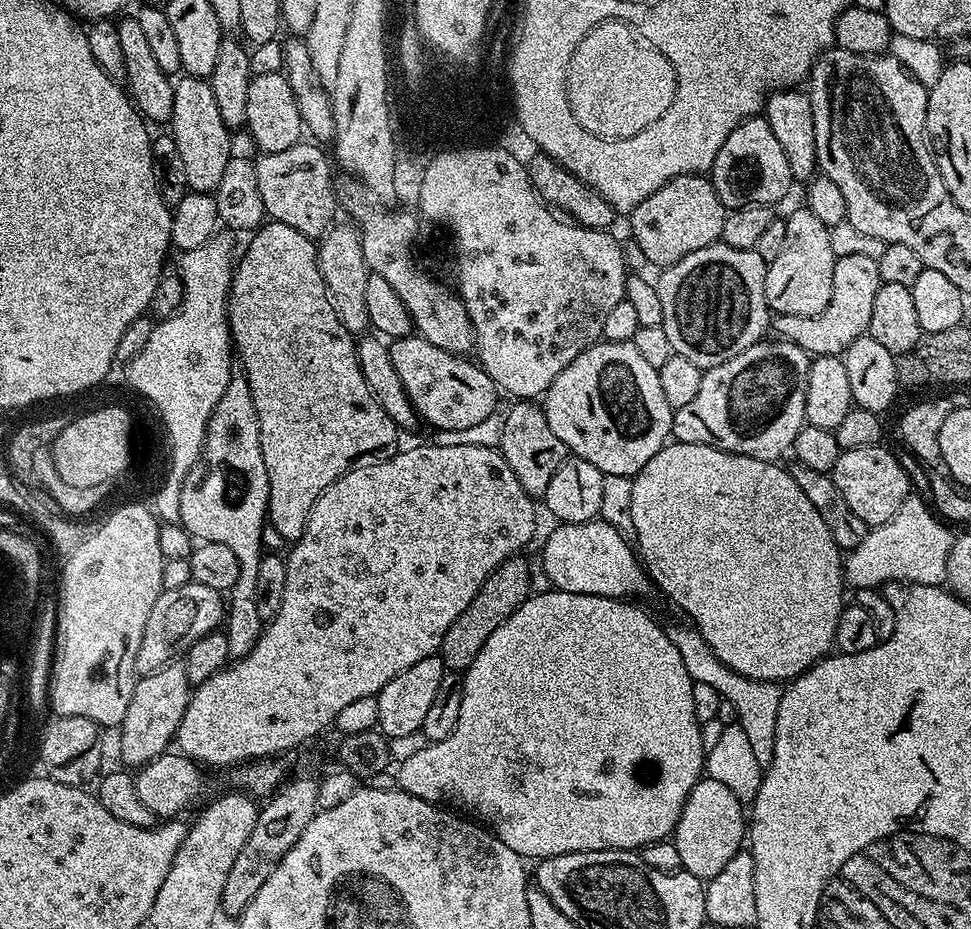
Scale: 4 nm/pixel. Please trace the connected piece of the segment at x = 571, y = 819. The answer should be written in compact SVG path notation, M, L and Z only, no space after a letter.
M555 590L529 595L528 600L522 602L522 606L518 606L518 610L514 610L514 614L510 614L510 618L506 618L506 622L502 622L502 626L498 626L498 630L494 630L494 634L490 634L490 638L486 638L486 646L482 646L482 650L478 650L478 658L474 658L474 662L470 662L470 666L464 669L462 673L464 677L462 711L458 714L458 726L454 726L454 730L446 738L429 743L428 747L422 749L418 754L413 754L411 758L399 761L397 768L400 769L396 772L397 781L395 780L395 783L400 791L406 794L414 794L414 798L422 798L433 802L439 801L441 799L439 796L445 796L446 799L453 800L456 804L461 804L465 808L465 810L463 809L465 813L473 812L473 814L468 814L483 821L491 831L495 832L498 839L506 842L506 846L510 846L510 850L514 850L522 858L529 858L528 856L547 858L558 854L566 854L567 852L597 852L607 848L641 850L647 847L648 844L667 841L675 833L676 823L682 814L684 803L690 794L690 790L702 779L702 773L705 771L705 751L702 746L701 725L694 714L694 690L692 689L694 681L690 678L690 674L686 674L686 666L682 662L682 657L678 655L674 642L670 642L670 638L664 633L663 627L659 623L656 625L636 604L639 603L629 602L627 599L615 600L605 596L570 594L569 592L558 592Z

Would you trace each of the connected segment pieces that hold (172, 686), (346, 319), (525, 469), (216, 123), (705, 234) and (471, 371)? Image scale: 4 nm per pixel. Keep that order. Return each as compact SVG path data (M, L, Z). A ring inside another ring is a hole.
M183 663L165 664L148 676L139 677L130 698L130 706L126 706L126 718L118 725L121 758L128 764L143 766L169 751L182 722L182 714L186 714L189 695L190 685Z
M329 227L319 237L316 260L320 263L320 273L328 288L328 301L330 306L334 306L334 314L338 314L338 322L342 322L342 326L346 326L350 333L364 334L370 328L366 314L366 282L370 275L368 263L364 261L362 254L359 231L355 227L336 227Z
M539 403L513 404L516 405L502 416L498 451L510 466L510 470L514 470L514 478L522 482L522 490L526 490L526 494L530 497L543 498L546 486L550 486L550 478L554 478L558 466L562 466L562 462L568 459L570 453L562 438L558 438L554 430L550 430L550 422Z
M184 74L175 81L170 134L174 138L174 146L178 146L178 158L182 158L182 170L186 170L189 189L193 192L215 193L226 164L234 155L233 133L222 122L214 90L207 79Z
M707 175L679 176L666 186L654 190L646 202L633 208L631 239L657 266L667 266L686 258L686 254L694 254L694 250L702 250L702 246L710 246L720 240L726 209L714 190L711 179Z
M418 334L393 339L388 353L417 417L423 423L425 420L433 424L433 429L441 432L466 430L470 426L478 426L478 422L490 418L497 411L496 383L484 373L479 363L472 361L471 364L467 355L442 350Z

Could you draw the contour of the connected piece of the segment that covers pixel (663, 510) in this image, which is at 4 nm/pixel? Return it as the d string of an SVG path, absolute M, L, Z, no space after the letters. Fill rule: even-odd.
M669 442L658 450L658 454L654 454L654 458L650 458L650 462L646 462L646 466L642 466L640 472L636 473L633 479L630 515L636 538L634 544L649 581L655 587L657 584L689 616L687 619L691 621L696 631L702 634L702 638L706 638L710 650L718 654L720 661L730 666L730 670L746 678L791 682L833 651L838 618L846 603L844 597L846 585L842 550L836 545L834 538L830 538L830 530L826 527L826 522L822 522L822 514L818 514L810 498L802 494L802 486L798 486L791 471L787 467L779 468L780 466L779 463L771 460L759 460L749 456L739 456L733 452L723 452L713 444Z

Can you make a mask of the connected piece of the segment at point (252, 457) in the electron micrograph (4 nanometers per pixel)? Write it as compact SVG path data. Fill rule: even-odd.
M238 360L231 364L231 378L218 406L214 406L204 435L204 451L196 465L180 483L179 523L197 541L222 542L234 550L238 558L240 577L232 587L226 604L228 655L239 658L250 654L262 631L262 621L256 609L256 579L262 555L262 541L268 515L268 475L262 458L258 414L250 394L249 380Z

